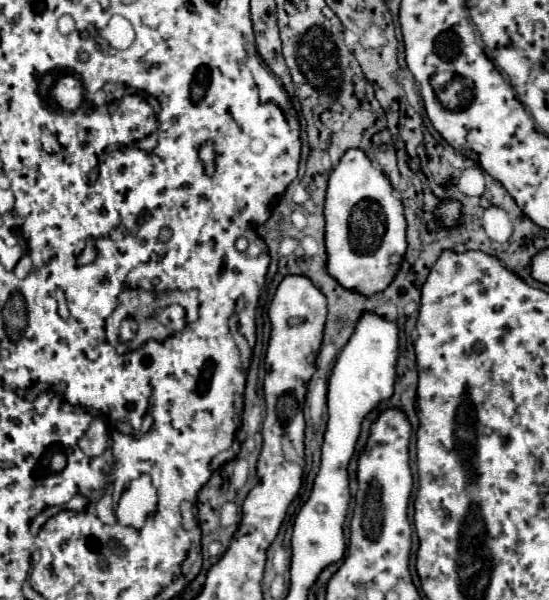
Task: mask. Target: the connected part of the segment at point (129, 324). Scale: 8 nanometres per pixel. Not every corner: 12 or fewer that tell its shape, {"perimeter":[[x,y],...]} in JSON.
{"perimeter":[[127,316],[121,322],[121,342],[133,340],[137,330],[135,320]]}

